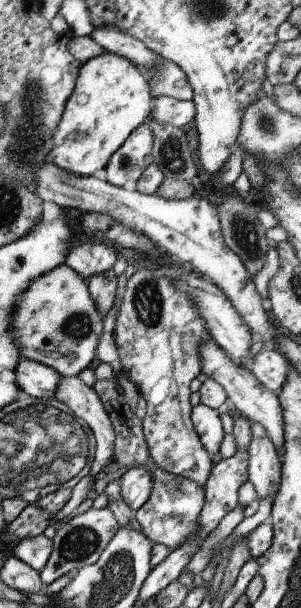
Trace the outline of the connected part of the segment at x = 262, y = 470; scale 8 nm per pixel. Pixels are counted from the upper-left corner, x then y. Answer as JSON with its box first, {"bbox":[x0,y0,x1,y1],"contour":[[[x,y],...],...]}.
{"bbox":[247,420,282,500],"contour":[[[251,420],[249,424],[252,439],[247,448],[248,480],[253,483],[259,500],[275,496],[281,480],[282,462],[265,427]]]}

